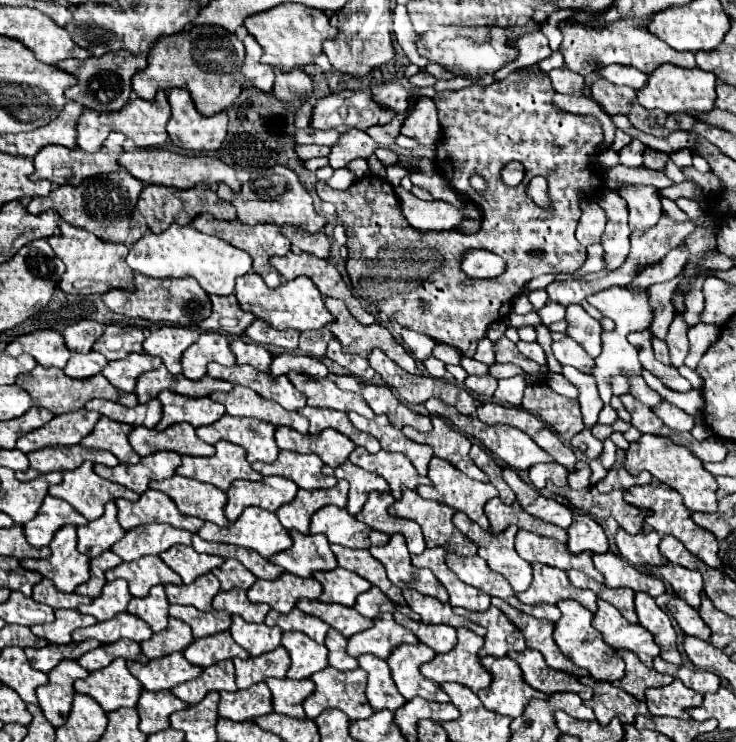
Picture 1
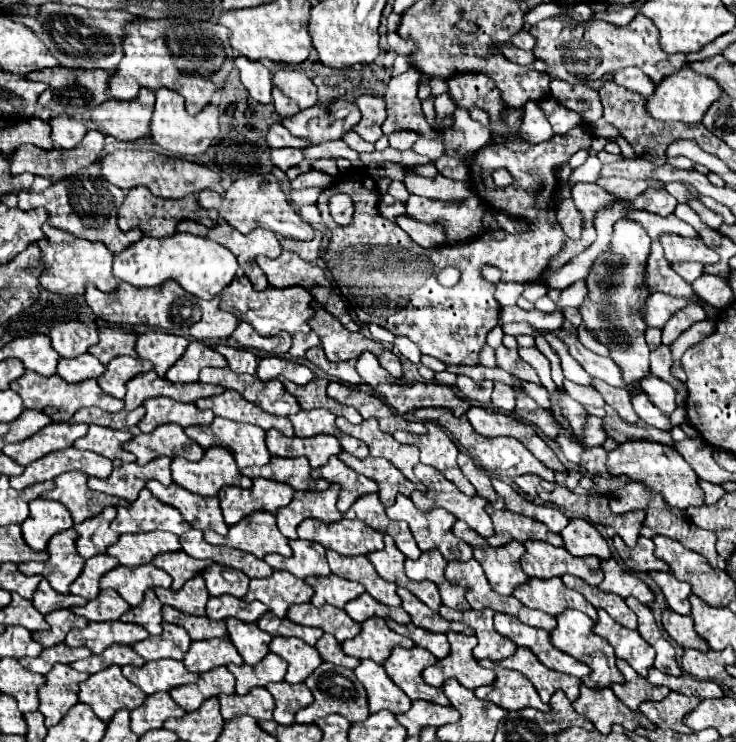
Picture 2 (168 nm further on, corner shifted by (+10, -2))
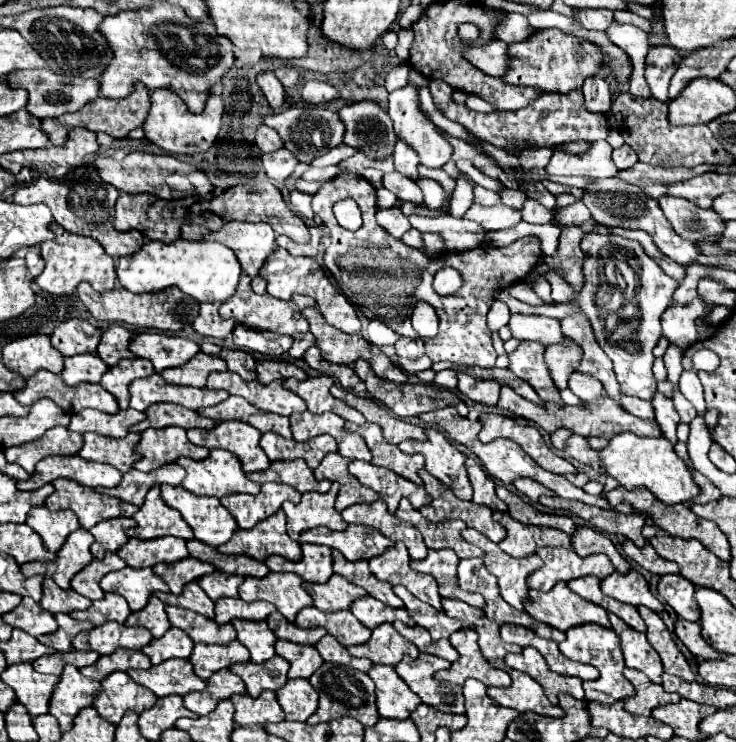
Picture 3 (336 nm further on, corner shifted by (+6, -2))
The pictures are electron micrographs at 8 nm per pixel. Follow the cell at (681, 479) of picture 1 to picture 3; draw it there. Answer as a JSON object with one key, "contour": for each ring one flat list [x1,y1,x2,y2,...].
{"contour":[[622,432,610,438,608,446,600,450,600,462,604,464,608,476,620,482,626,490,632,490,636,486,648,488,660,502,672,506,680,502,692,500,700,488,694,484,692,474,688,472,686,464,676,456,674,446,664,438,640,438,630,432]]}

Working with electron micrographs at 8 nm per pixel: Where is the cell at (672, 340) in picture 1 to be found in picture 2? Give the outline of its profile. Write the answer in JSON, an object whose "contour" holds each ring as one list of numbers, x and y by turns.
{"contour":[[660,344,656,350,650,354,650,372,662,380,668,380,672,386,679,385,681,382,671,374,672,350,664,344]]}

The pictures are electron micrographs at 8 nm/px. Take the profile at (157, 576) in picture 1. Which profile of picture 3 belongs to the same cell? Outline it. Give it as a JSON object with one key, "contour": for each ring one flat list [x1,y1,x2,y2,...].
{"contour":[[122,568,122,570,116,570,116,572,110,572,106,574,102,580,100,580,100,588,104,592,116,592,120,594,132,612,138,612,142,610,146,604,148,604,148,598,160,590,160,592,170,592,168,586,158,578,154,576,152,568,142,568,142,570,132,570,132,568]]}

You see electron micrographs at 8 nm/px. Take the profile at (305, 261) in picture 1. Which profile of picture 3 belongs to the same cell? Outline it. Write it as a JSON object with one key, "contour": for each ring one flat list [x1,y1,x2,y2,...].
{"contour":[[274,248,274,252,268,256,264,266,260,268,260,276,268,282,270,296,280,298,280,300,290,300,290,296,294,296,294,294,312,296,318,302,318,308,330,326,334,326,346,334,360,332,360,318,358,318,354,306,346,300,344,294,340,294,338,288,334,288,334,284,330,282,330,278,326,276,326,272,320,268,320,264,314,258,308,258,308,256,294,258,284,248]]}

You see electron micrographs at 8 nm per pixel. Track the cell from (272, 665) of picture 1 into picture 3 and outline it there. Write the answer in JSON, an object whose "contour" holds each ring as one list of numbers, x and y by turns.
{"contour":[[274,656,272,660,266,660,264,664,244,662,244,664,230,666,230,670,244,680,246,690,252,698,258,698,262,690,282,688,288,680,288,668,290,664,280,656]]}

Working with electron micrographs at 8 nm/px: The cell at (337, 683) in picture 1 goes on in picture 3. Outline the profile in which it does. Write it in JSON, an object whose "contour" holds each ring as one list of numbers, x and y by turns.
{"contour":[[324,662,322,668,310,678,310,684,314,690,320,694,320,706,316,710,316,716,310,716,306,722,308,724,320,724,320,722,330,722,340,716,352,716,364,726,374,726,380,720,380,714,376,710,376,694,374,694,374,682,368,674,358,672,354,668,342,666,342,664,332,664]]}

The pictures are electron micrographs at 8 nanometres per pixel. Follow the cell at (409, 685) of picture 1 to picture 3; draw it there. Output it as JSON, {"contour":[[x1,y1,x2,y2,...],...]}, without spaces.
{"contour":[[420,654,416,660,404,656,404,660,396,666,396,672,424,704,446,714,464,714,462,686,434,678,434,672,442,668,450,668,450,662,432,654]]}

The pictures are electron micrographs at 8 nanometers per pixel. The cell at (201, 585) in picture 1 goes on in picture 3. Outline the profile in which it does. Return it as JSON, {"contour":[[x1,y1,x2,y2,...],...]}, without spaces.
{"contour":[[190,582,184,586,184,592,180,596,174,594,162,594,156,592,156,596,166,604,166,606,178,606,178,608,186,608,192,612,198,612,206,618,214,618,214,602,206,596,206,592,202,588,198,588,196,582]]}

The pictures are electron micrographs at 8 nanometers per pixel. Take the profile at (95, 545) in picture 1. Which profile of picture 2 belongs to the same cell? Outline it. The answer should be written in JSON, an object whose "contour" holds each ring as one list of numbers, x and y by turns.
{"contour":[[110,506,102,514,92,516,80,524,74,524,74,530,78,532,76,550,82,558,92,558,98,554,104,554,110,544,118,540,118,534,110,528,110,522,114,520,116,510]]}

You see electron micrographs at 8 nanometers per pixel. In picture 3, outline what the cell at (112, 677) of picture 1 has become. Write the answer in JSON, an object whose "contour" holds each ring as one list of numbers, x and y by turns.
{"contour":[[114,672,102,682,102,692,98,692,94,708,108,722,120,724,128,710,140,714,154,704,156,696,148,688,136,684,126,672]]}

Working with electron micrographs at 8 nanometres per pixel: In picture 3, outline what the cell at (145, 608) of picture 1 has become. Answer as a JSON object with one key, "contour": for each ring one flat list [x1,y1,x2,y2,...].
{"contour":[[150,596,144,610,132,612,128,616,126,626,144,626,146,630,150,630,150,634,154,638,162,638,166,634,166,630,170,628,170,622,164,612,164,604,156,596]]}

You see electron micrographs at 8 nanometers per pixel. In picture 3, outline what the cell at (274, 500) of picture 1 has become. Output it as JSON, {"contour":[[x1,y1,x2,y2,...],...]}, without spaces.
{"contour":[[266,482,262,484,262,492,258,496,232,494,224,496,220,502,236,518,240,528,254,528,258,522,278,512,284,500,300,502,300,494,288,484]]}

